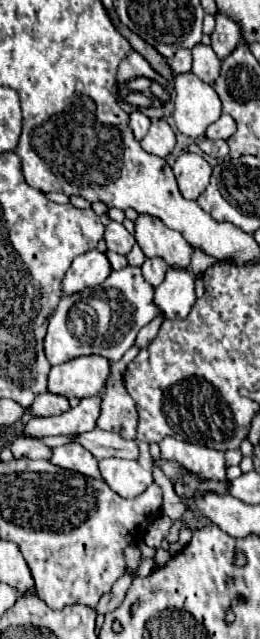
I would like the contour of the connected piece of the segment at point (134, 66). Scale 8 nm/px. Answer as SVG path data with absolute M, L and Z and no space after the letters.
M129 52L125 60L121 60L119 64L119 70L117 70L117 84L123 84L123 82L129 82L133 78L139 78L139 76L145 76L149 80L155 80L159 82L161 86L165 86L165 78L159 76L143 56L139 56L137 52Z

